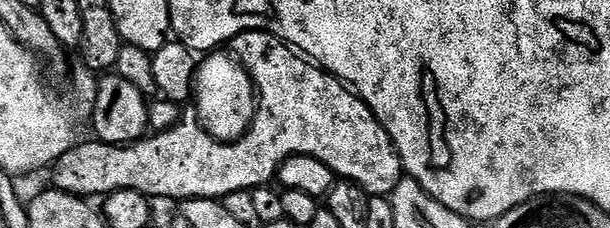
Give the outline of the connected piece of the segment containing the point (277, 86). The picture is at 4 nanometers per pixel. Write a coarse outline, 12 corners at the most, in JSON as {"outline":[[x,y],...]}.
{"outline":[[270,32],[233,55],[257,111],[233,143],[193,115],[134,144],[75,143],[53,187],[221,200],[310,156],[389,197],[372,110]]}

